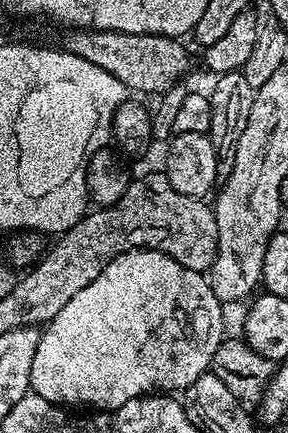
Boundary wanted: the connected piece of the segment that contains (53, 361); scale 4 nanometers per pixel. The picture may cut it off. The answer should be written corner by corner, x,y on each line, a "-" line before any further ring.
132,250
120,254
118,258
111,260
111,264
107,264
107,268
103,268
103,272
99,272
99,276
95,276
95,280
91,280
91,284
87,284
87,288
75,292
75,296
67,300
67,308
63,308
63,312
59,312
59,316
51,319
41,330
39,348
35,348
35,360
31,360
29,384
32,393
43,396
43,400
64,404
69,408
96,408
98,411
108,412
127,404
127,400
144,398
154,392
185,391
213,365
213,357
225,334
223,333
225,322
221,319
221,310
223,303
216,298
209,286
208,277
202,271
183,268
183,264
179,264
174,258
158,250

